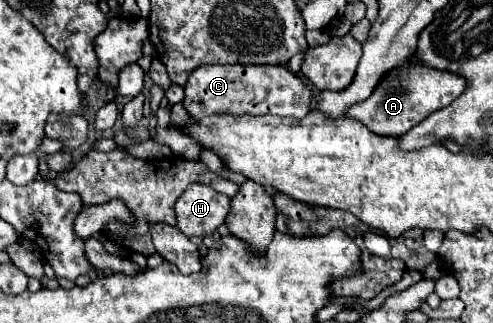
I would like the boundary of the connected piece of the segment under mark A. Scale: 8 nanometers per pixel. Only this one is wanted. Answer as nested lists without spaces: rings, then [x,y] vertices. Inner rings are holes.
[[[410,60],[402,68],[388,72],[366,102],[360,102],[348,108],[348,116],[354,120],[360,120],[366,128],[370,128],[380,136],[396,138],[408,132],[412,124],[418,124],[420,120],[424,120],[428,112],[448,106],[456,96],[464,92],[464,88],[466,88],[466,82],[460,76],[454,76],[450,72],[438,72],[434,68],[426,68]]]

